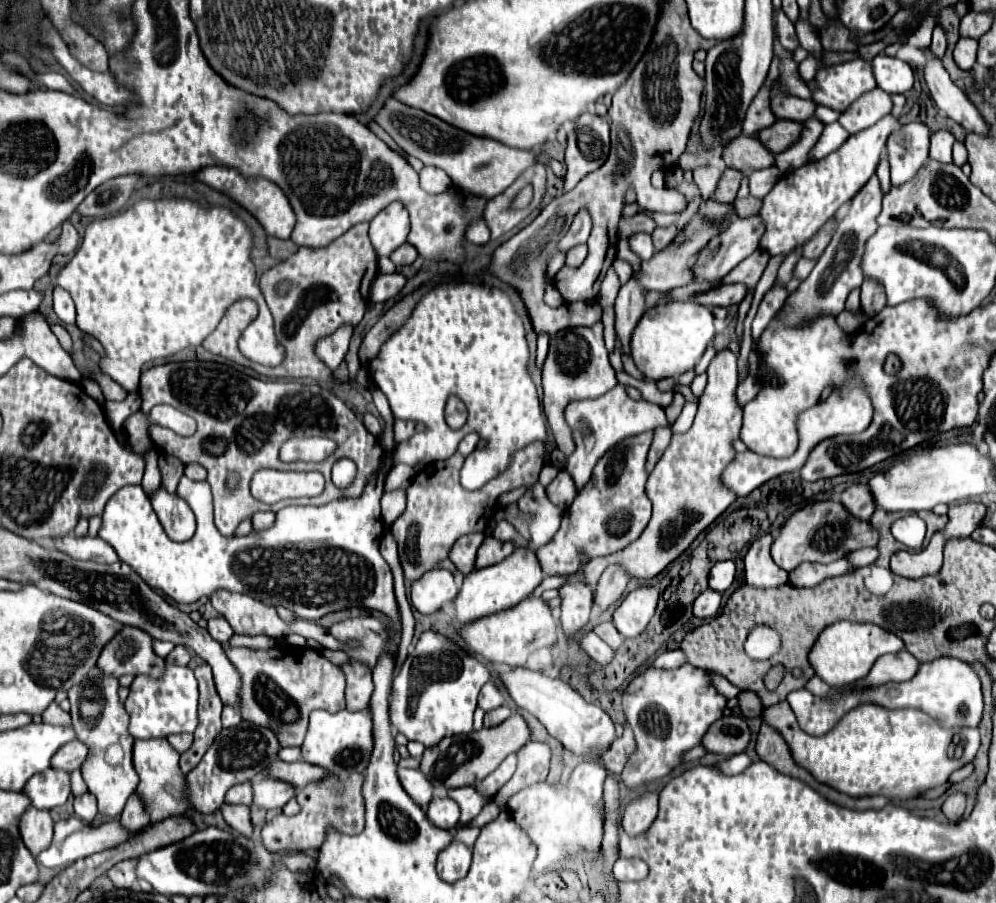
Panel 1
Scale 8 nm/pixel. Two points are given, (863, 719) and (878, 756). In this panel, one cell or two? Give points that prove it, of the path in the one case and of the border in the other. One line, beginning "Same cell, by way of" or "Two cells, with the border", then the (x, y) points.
Same cell, by way of (869, 742)

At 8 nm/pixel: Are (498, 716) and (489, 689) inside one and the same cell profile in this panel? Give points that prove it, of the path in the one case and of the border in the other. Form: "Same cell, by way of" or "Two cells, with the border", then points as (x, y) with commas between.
Two cells, with the border (485, 713), (491, 712), (492, 710), (495, 710), (496, 708), (499, 708), (500, 706), (503, 706), (507, 703)

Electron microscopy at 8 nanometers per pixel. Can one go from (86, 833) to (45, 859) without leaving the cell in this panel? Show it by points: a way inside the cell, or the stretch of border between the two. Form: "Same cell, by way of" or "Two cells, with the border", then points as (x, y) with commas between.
Same cell, by way of (64, 859)

